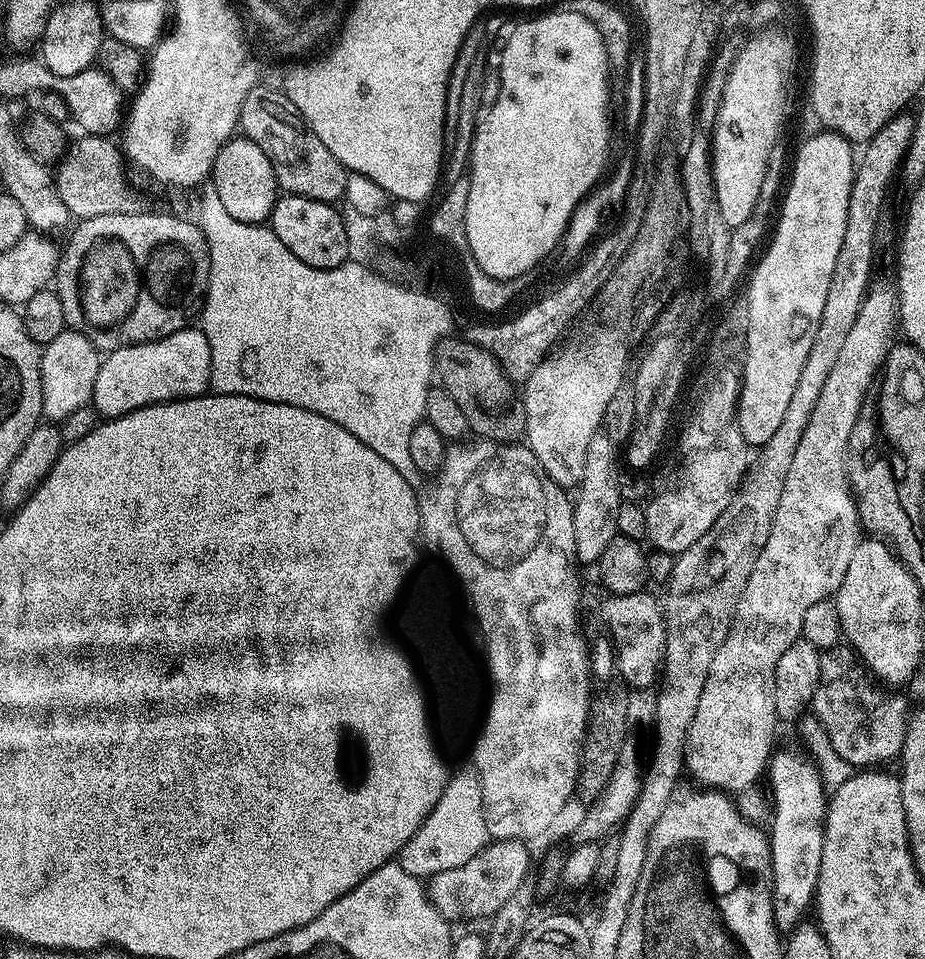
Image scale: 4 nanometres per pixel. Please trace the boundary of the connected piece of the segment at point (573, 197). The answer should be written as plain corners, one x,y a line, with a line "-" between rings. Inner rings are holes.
548,10
537,15
537,20
524,20
516,29
513,27
507,33
507,36
509,35
508,41
505,42
504,53
500,56
500,93
497,94
492,109
488,113
486,113
487,111
483,113
482,119
477,123
473,138
470,159
472,178
470,177
467,181
467,195
465,196
467,251
470,253
471,259
476,260
478,266
486,274
500,280
512,280
526,271
535,269
539,265
539,260
544,260
552,251
557,251
560,240
564,237
564,231
568,228
572,211
589,192
597,187
606,168
605,156
607,151
604,149
604,118
602,113
604,101
600,94
604,88
604,57
597,51
597,38
593,28
582,26
582,15
563,16
562,13
554,11

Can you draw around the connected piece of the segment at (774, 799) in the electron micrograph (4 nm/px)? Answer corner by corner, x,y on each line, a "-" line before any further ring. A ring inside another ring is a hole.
788,748
781,752
773,751
766,769
767,791
770,793
770,823
767,825
766,835
769,854
772,856
772,922
780,934
791,934
807,917
804,915
807,912
809,915
816,898
818,870
822,866
826,785
820,769
803,751
800,752
791,752

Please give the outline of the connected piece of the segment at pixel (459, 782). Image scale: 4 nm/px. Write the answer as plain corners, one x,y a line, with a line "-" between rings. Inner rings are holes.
456,776
456,780
452,780
452,788
446,789
444,797
438,798
434,810
430,810
422,826
414,830
414,838
402,846
398,862
406,874
431,878
444,870
466,866
466,862
470,862
470,858
474,858
474,854
478,854
489,843
480,777

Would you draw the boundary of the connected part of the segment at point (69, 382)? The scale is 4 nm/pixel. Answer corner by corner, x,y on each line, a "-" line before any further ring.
65,330
58,334
58,338
54,338
54,342
43,345
40,353
40,373
45,421
61,422
91,401
94,378
98,378
101,359
101,353
90,342
90,338
80,332

